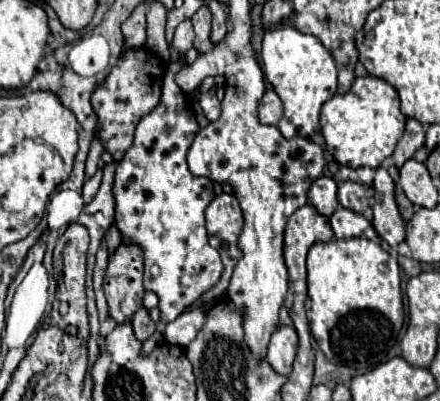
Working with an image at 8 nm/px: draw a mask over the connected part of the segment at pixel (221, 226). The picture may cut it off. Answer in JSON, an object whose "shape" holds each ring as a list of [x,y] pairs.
{"shape":[[[227,193],[217,195],[211,201],[211,205],[207,207],[205,217],[207,217],[209,243],[211,243],[211,247],[215,247],[219,251],[225,271],[221,275],[221,281],[193,305],[199,305],[211,297],[221,295],[227,289],[235,263],[243,257],[243,253],[239,251],[239,245],[237,245],[237,239],[243,229],[243,213],[241,213],[241,207],[239,207],[235,195],[227,195]]]}

